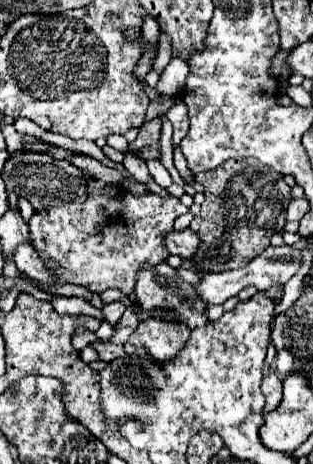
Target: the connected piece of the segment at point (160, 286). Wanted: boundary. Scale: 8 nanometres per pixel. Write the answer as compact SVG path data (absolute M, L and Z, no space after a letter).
M160 263L152 269L142 269L142 273L138 275L136 297L144 309L160 309L164 313L174 311L176 313L174 321L184 323L188 329L196 329L210 323L210 319L206 317L206 303L194 293L194 287L190 283L178 277L176 269L172 269L168 263Z

